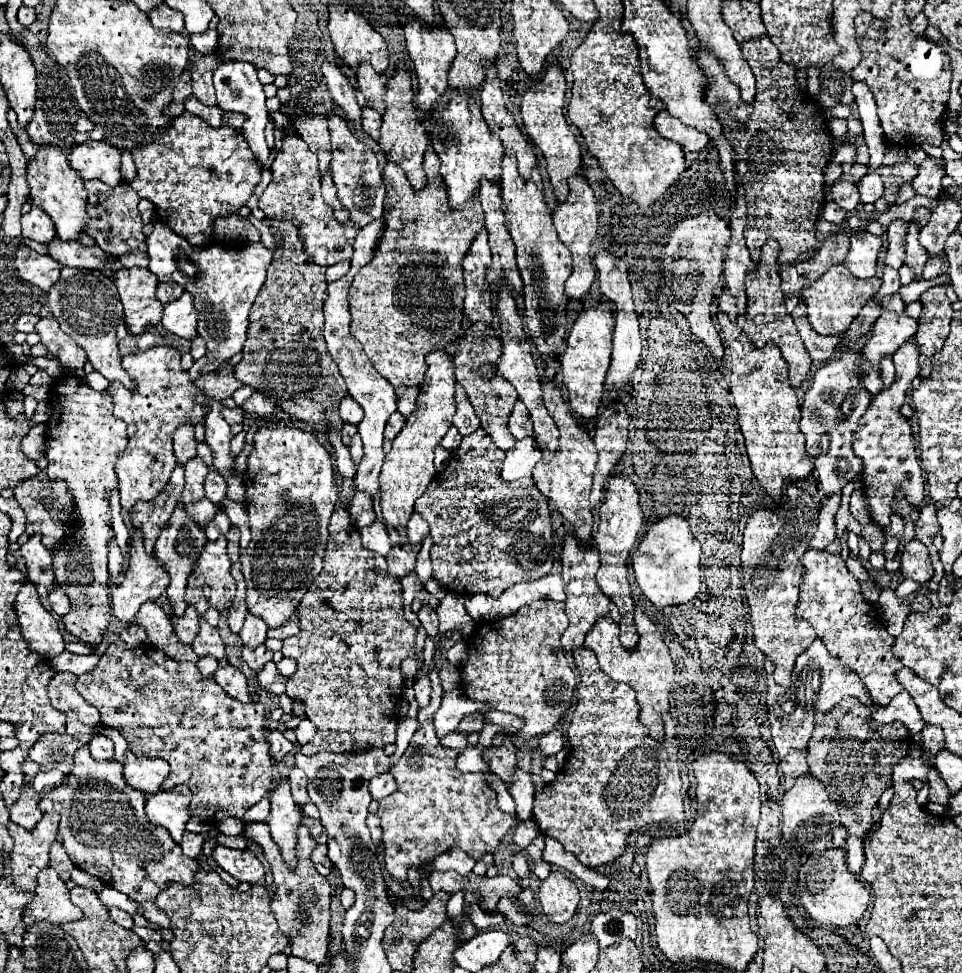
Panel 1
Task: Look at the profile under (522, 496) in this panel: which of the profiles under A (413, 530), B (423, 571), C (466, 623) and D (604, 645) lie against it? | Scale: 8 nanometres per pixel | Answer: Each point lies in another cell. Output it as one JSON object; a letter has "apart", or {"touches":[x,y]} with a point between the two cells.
{"A":{"touches":[425,519]},"B":{"touches":[430,557]},"C":{"touches":[456,592]},"D":"apart"}

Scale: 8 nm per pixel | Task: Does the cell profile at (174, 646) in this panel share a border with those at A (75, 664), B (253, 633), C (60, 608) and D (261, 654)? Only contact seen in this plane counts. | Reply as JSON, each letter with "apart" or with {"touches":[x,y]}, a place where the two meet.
{"A":"apart","B":"apart","C":"apart","D":"apart"}

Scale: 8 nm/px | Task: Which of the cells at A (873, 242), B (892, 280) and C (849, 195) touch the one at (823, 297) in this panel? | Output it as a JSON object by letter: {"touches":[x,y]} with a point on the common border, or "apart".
{"A":{"touches":[854,274]},"B":{"touches":[876,289]},"C":"apart"}

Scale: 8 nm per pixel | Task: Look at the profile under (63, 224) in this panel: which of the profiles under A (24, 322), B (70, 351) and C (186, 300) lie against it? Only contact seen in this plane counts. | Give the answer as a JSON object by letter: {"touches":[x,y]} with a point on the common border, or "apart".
{"A":"apart","B":"apart","C":"apart"}

